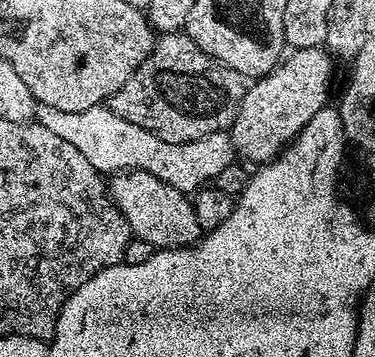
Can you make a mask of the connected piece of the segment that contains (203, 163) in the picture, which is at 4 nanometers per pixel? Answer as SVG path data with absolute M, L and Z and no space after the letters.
M39 105L36 108L35 119L41 126L54 132L57 137L75 145L99 172L145 170L186 193L194 192L212 182L221 173L222 168L229 167L237 159L231 134L226 130L203 136L196 141L177 144L175 141L163 140L153 135L135 123L121 119L105 105L91 107L85 112L60 111L55 107Z

